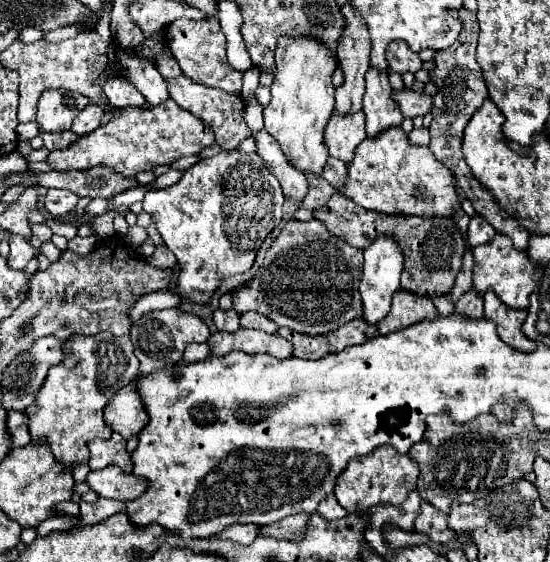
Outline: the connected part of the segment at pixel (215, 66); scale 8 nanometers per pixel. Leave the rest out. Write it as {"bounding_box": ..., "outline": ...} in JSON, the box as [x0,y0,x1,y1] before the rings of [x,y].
{"bounding_box":[166,17,241,94],"outline":[[[208,17],[203,20],[194,21],[180,18],[172,22],[166,32],[167,44],[177,58],[181,70],[185,76],[191,80],[211,86],[211,88],[221,88],[231,94],[241,92],[241,72],[233,70],[227,64],[225,56],[225,36],[221,34],[221,27],[216,18]]]}

